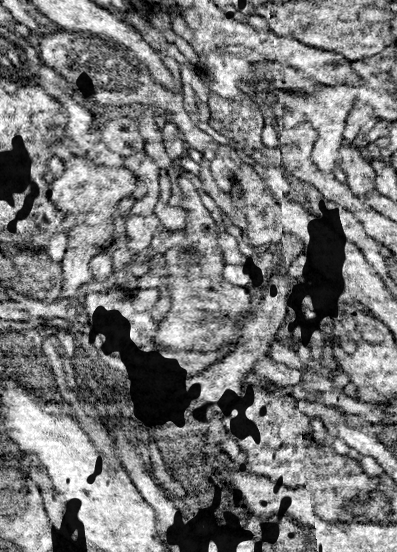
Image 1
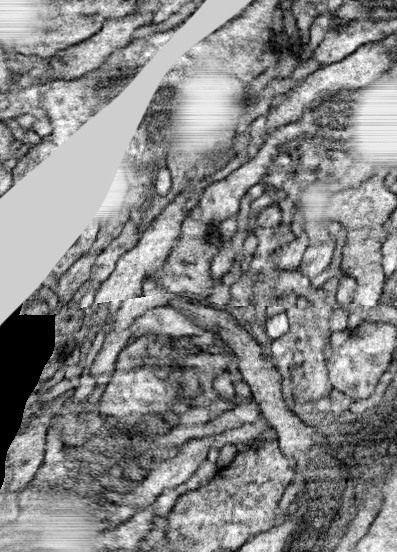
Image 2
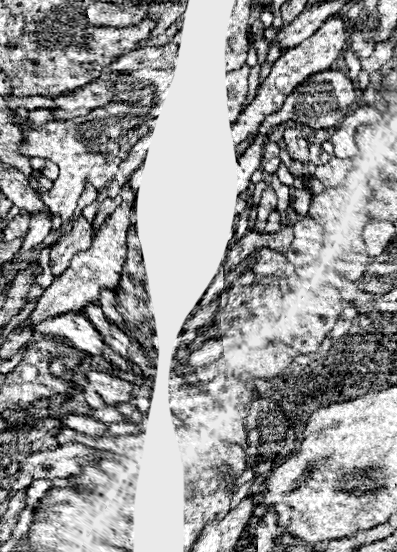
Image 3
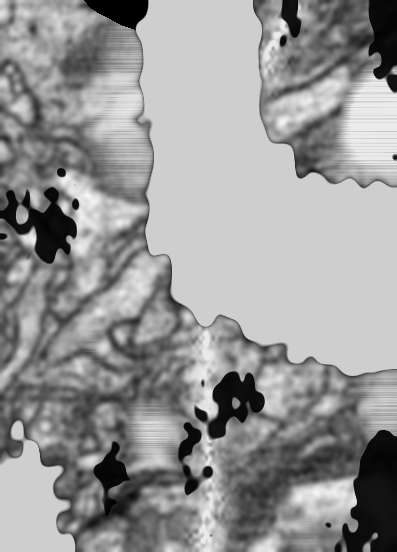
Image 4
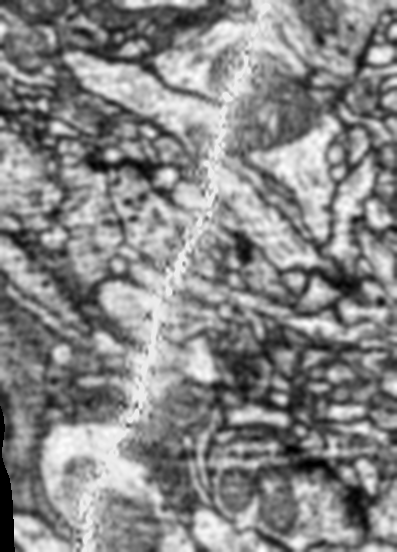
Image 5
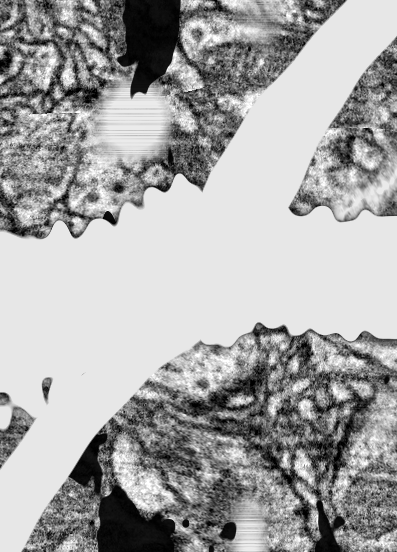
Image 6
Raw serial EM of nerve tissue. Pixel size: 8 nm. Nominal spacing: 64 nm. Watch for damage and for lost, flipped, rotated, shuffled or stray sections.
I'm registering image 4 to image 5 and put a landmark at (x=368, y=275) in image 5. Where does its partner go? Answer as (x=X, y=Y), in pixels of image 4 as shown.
(x=48, y=330)

